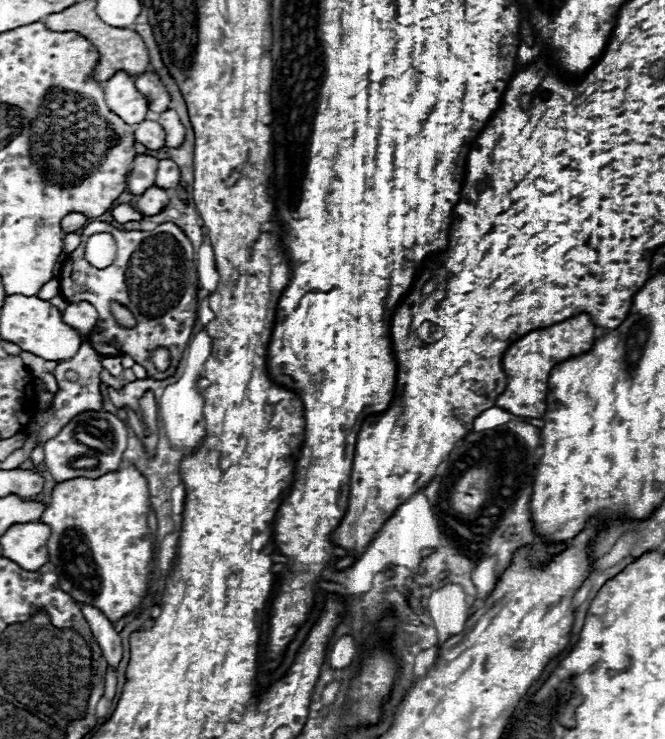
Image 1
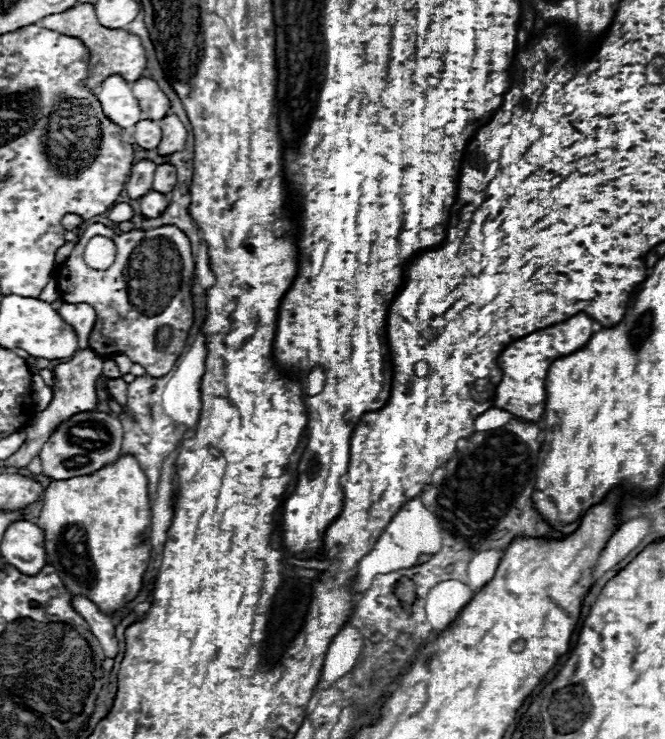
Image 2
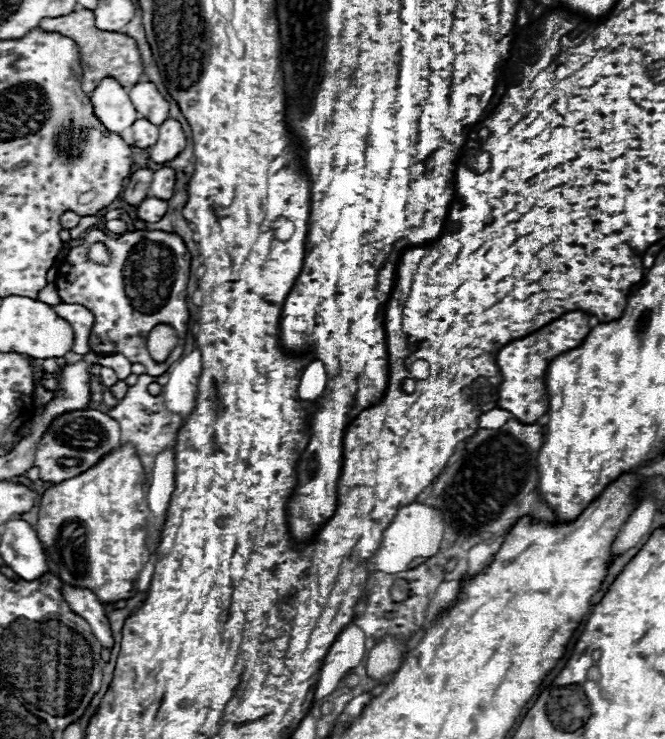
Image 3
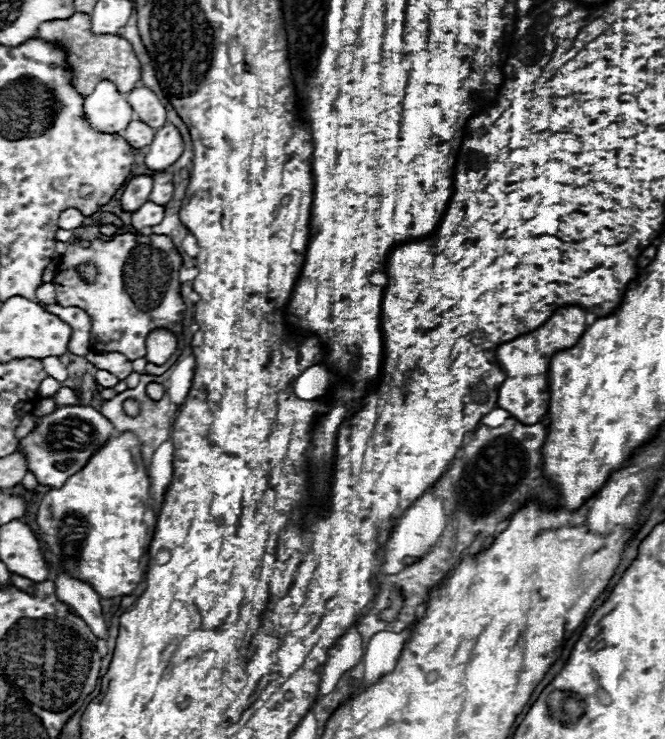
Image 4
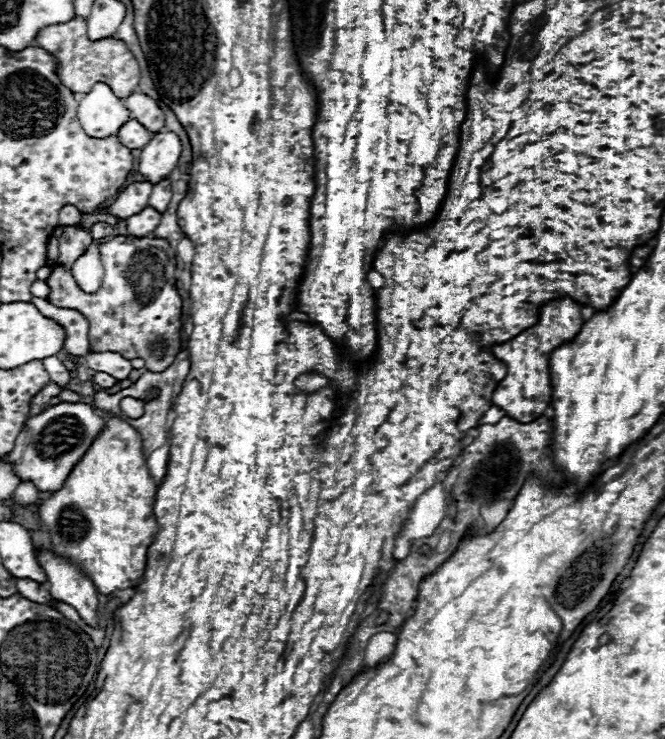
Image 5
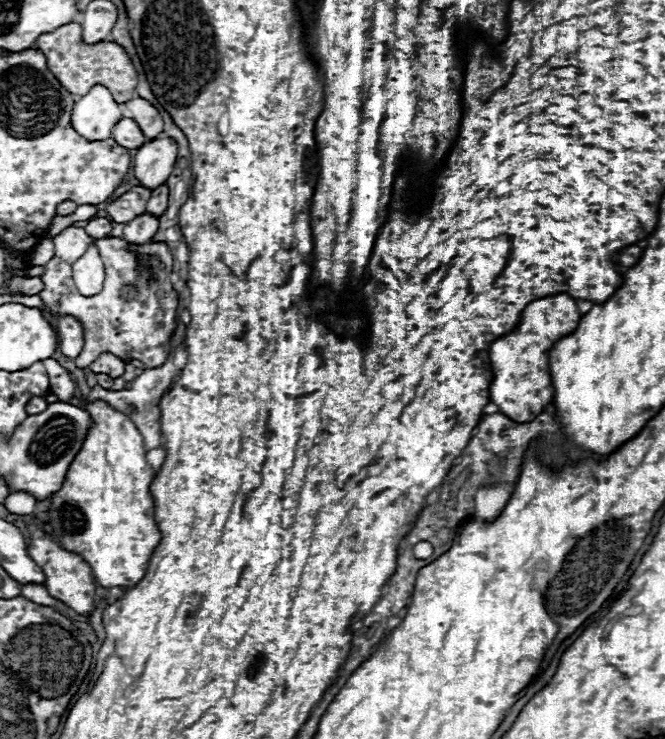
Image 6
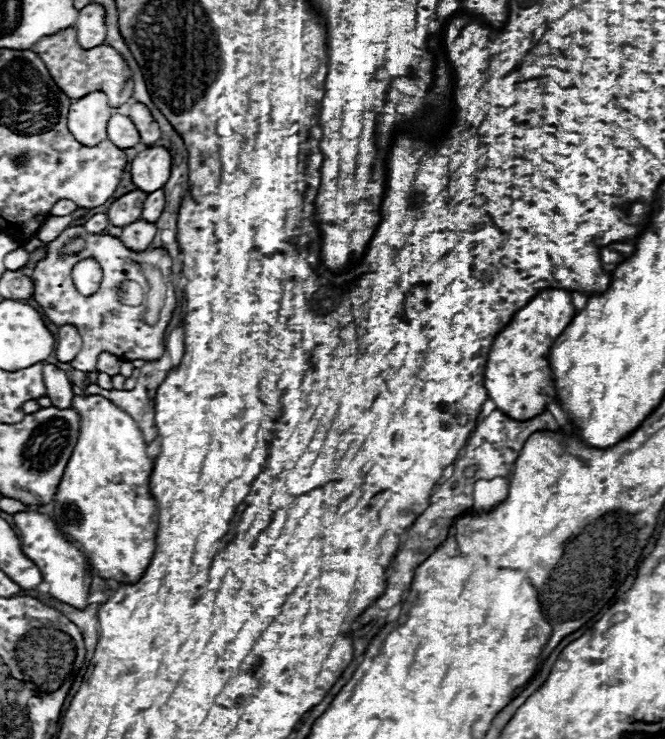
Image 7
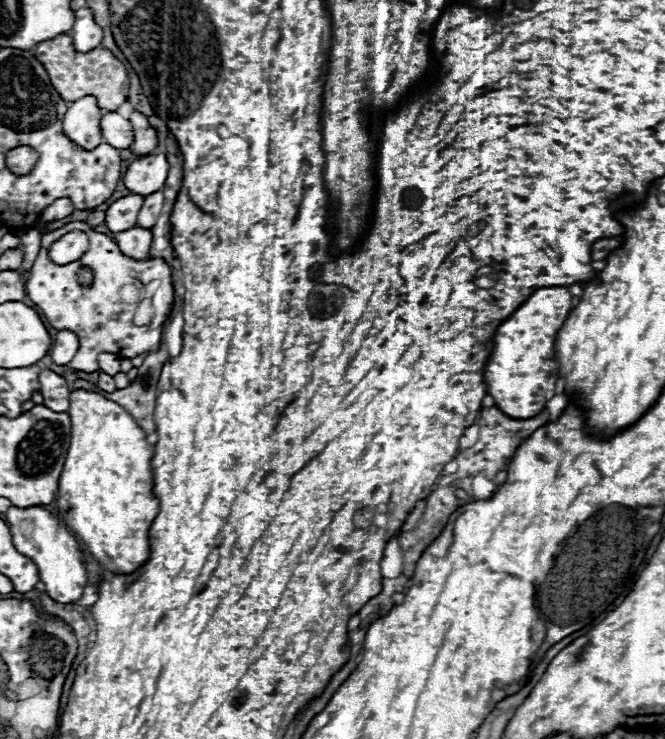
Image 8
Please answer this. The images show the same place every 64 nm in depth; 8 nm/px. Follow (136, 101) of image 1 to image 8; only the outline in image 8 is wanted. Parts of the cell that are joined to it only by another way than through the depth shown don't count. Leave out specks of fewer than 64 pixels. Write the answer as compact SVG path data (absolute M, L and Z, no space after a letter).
M84 96L76 100L64 118L64 130L66 136L82 146L84 150L94 150L104 138L100 130L100 120L108 110L98 106L98 100L94 96Z

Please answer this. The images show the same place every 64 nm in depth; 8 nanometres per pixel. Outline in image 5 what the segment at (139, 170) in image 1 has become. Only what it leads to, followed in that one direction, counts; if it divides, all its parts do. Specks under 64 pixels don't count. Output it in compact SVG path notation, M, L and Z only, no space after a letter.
M148 180L132 182L128 188L122 190L118 200L106 212L116 218L130 218L130 216L138 214L138 210L142 210L148 204L150 192L152 192L152 184Z

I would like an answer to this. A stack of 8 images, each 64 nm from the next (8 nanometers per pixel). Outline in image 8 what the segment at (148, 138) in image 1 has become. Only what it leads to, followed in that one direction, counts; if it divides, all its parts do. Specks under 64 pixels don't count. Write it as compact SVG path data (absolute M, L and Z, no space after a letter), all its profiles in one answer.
M108 112L108 114L102 118L100 128L102 128L104 140L106 140L110 146L114 146L116 150L130 148L132 142L134 142L134 130L132 130L130 120L122 118L118 112Z

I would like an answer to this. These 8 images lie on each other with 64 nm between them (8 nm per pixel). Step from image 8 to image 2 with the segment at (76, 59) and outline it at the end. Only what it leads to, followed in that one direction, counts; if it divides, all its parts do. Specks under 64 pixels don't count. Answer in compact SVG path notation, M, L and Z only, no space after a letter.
M76 4L74 8L70 8L66 12L50 14L46 18L42 18L38 24L42 28L56 30L60 34L76 36L86 44L86 48L92 54L90 56L90 74L88 74L88 80L86 80L86 84L90 88L96 88L100 82L104 82L112 74L120 74L122 78L126 78L126 82L134 82L146 70L146 52L144 52L144 46L142 46L140 38L126 32L126 30L112 30L112 28L102 26L96 18L94 4Z

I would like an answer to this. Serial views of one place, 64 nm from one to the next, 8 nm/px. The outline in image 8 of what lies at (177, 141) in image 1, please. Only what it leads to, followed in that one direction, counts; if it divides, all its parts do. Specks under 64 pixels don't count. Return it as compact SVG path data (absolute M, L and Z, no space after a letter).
M146 154L136 158L126 174L124 174L124 184L128 190L134 194L150 196L158 190L162 190L166 178L168 178L168 160L166 154Z

